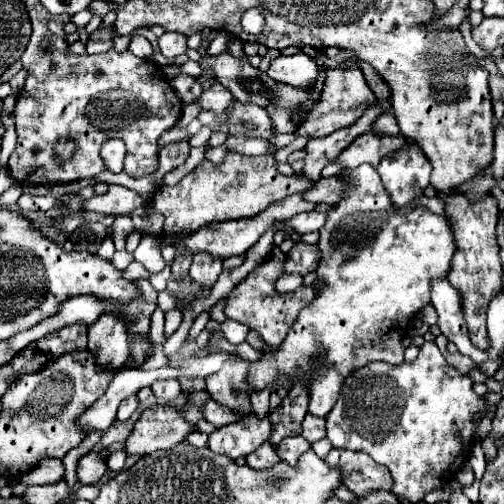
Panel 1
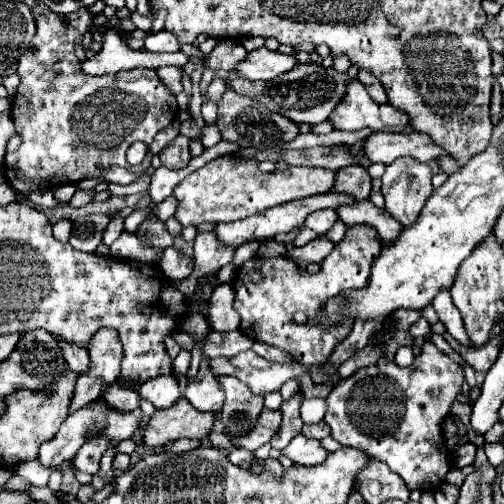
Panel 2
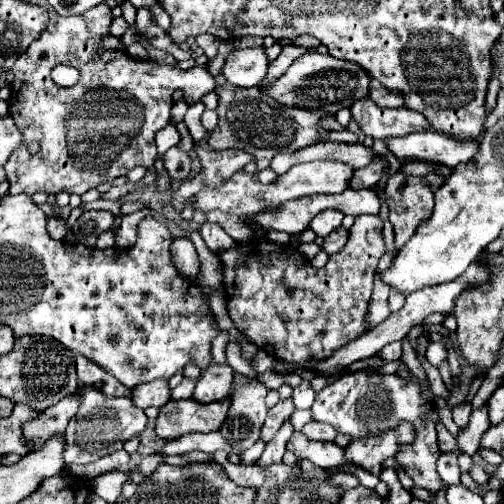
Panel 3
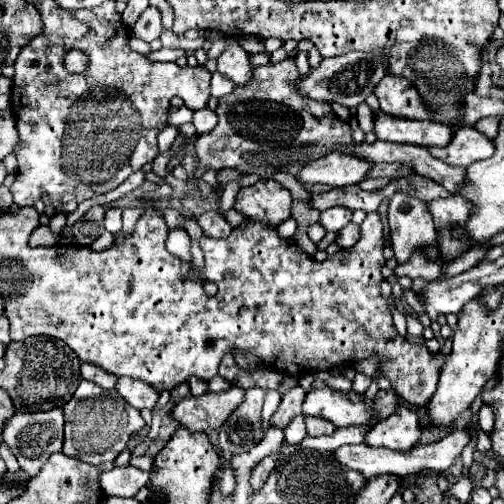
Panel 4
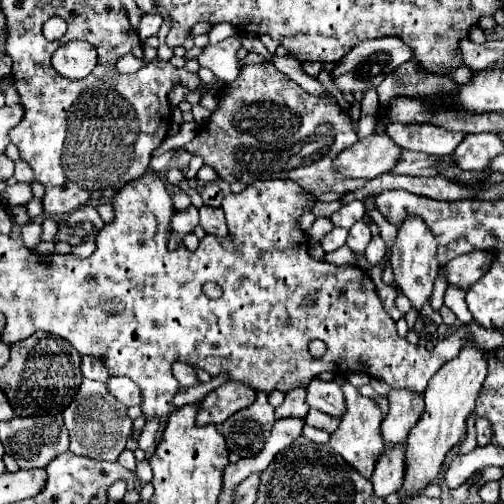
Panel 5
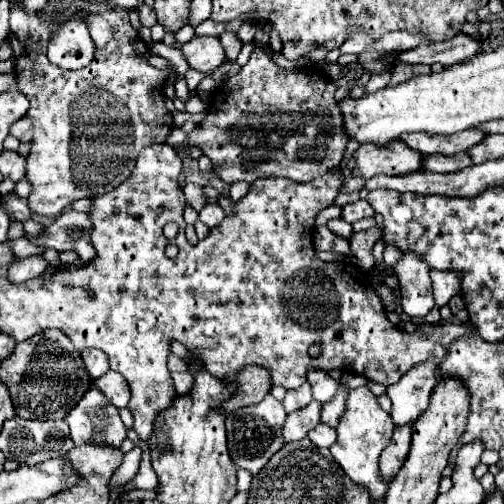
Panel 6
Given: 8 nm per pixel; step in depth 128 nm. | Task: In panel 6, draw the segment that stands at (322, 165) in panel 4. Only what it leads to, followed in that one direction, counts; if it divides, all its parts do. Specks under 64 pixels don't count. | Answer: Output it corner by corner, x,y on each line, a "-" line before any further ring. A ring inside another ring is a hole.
396,140
396,144
388,144
388,148
372,148
372,144
360,144
360,148
352,154
352,160
352,176
362,176
368,180
378,174
402,176
416,172
420,170
422,154

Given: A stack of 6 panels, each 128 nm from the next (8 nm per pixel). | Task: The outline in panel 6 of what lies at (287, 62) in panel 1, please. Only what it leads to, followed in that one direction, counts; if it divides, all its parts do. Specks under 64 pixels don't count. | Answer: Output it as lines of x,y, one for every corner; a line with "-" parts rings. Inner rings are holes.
192,38
182,46
188,66
204,74
212,74
226,62
224,48
218,38

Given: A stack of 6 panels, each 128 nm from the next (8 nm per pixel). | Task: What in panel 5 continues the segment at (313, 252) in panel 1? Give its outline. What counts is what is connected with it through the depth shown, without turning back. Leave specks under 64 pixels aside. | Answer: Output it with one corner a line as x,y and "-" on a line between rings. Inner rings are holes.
360,220
360,222
356,222
356,224
350,228
346,244
348,244
354,252
364,252
370,240
372,240
372,236
370,236
370,228

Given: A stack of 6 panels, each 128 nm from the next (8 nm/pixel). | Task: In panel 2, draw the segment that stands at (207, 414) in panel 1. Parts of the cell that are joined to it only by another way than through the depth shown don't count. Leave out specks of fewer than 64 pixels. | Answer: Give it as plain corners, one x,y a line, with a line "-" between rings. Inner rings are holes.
202,358
196,378
188,382
186,400
200,412
222,412
224,392
218,386
218,378
208,368
208,358

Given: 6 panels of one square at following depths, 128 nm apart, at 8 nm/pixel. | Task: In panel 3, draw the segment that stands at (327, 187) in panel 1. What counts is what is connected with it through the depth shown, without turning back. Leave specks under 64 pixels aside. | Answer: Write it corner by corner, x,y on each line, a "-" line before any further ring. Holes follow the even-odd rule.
372,162
370,166
358,168
350,178
350,188
354,188
354,190
374,188
376,182
382,178
382,172
386,166
388,166
388,162

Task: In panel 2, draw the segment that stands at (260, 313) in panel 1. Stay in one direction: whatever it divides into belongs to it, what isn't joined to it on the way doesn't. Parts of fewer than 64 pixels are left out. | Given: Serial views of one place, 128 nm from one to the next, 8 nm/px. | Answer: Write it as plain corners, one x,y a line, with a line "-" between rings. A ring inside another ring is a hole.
356,224
354,228
350,228
346,238
334,246
332,254
322,262
318,276
300,272
298,266
287,257
267,260
252,258
244,266
240,266
238,276
234,280
234,290
236,290
234,310
238,310
242,318
240,330
248,338
254,340
262,338
264,344
282,348
284,352
292,354
296,362
304,366
324,364
328,356
334,352
336,344
350,334
352,324
344,322
342,326
334,326
326,330
316,326
314,322
298,324
294,320
294,314
304,312
310,320
314,320
320,314
320,308
326,304
326,300
332,300
340,292
350,288
364,288
368,284
370,264
378,256
380,250
378,246
380,242
378,242
376,228
368,224

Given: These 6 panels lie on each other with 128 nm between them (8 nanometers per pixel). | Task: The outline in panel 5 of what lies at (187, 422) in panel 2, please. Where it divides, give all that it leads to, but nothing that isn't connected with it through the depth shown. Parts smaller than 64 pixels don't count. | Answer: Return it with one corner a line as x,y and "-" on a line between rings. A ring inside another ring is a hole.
226,382
218,386
216,390
208,392
206,398
198,404
198,416
196,424
206,426
206,424
222,424
228,420
234,412
246,408
256,400
256,392
244,384
244,382

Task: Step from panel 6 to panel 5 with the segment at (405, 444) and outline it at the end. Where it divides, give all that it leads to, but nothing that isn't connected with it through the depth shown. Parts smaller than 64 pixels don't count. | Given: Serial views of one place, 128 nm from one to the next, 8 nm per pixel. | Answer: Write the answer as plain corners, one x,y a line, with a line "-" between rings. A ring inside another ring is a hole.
404,444
388,446
388,452
376,462
374,474
370,478
374,492
378,498
386,498
388,494
400,492
404,484

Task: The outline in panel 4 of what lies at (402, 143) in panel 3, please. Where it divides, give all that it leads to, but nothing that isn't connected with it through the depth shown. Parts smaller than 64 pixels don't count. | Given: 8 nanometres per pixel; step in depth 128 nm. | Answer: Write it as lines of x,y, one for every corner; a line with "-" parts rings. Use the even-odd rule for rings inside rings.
458,128
452,132
452,144
444,148
428,148
432,156
444,160
450,166
462,166
476,160
484,160
494,154
494,144
490,138
480,134
476,128

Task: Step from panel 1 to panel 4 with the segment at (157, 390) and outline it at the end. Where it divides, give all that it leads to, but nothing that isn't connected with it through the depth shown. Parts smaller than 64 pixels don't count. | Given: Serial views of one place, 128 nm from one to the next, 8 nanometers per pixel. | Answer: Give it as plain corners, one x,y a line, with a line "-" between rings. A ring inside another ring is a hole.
118,378
116,392
138,410
144,410
144,408
152,410
160,398
160,392
156,392
154,388
148,388
148,384
144,384
142,380
132,380
132,378

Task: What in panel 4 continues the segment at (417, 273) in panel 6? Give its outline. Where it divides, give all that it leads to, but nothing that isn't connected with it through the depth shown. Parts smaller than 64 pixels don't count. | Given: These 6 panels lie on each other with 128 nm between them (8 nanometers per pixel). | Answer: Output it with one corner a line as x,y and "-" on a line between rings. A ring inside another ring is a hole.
396,192
390,198
388,226
398,264
404,264
414,250
426,250
428,256
436,256
436,228
426,202
406,192

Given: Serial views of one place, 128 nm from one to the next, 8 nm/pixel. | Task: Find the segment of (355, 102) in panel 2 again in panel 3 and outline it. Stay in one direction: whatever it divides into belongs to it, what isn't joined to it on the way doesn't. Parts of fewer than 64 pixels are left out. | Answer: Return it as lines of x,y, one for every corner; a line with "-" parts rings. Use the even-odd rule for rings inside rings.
370,98
356,100
350,112
360,130
366,136
378,140
384,140
388,136
408,136
416,130
428,128
428,122
420,112
408,108
380,108

